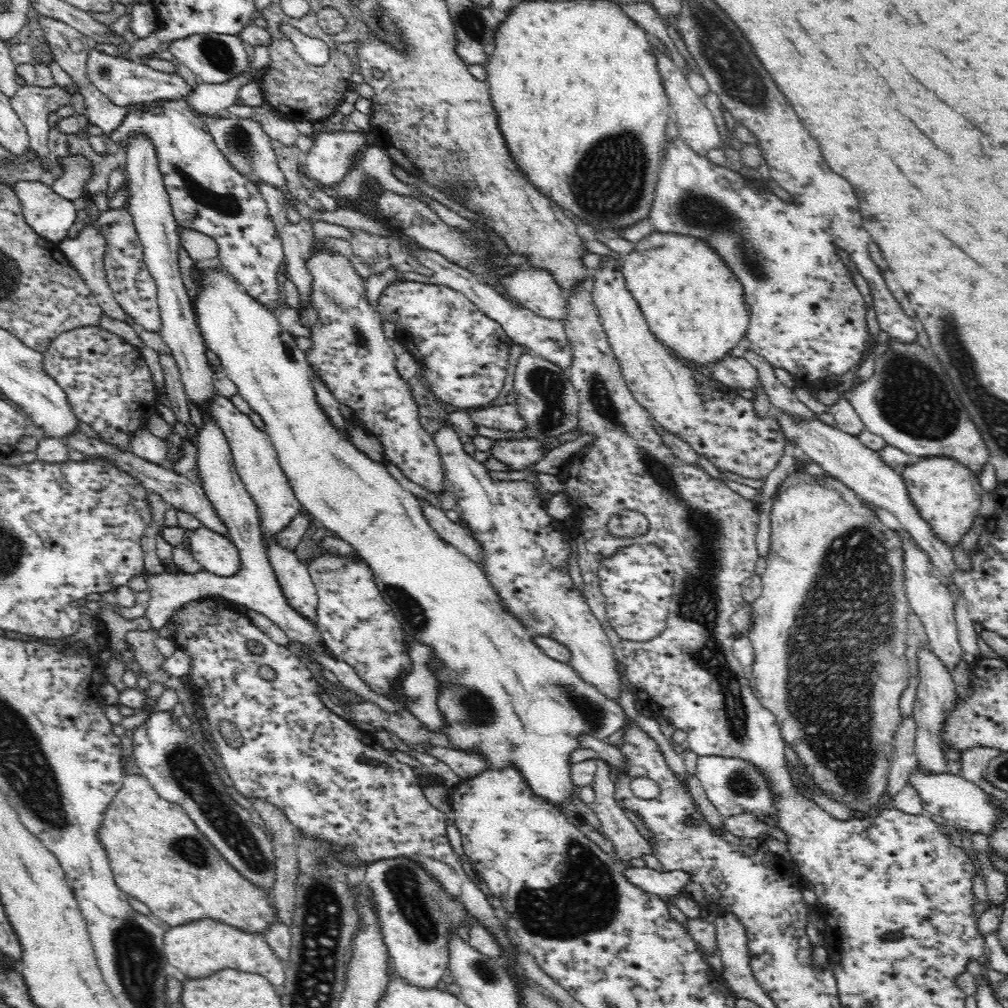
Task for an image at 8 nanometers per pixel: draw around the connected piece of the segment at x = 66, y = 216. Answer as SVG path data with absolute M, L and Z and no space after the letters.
M18 179L10 187L20 201L26 223L40 236L56 244L70 237L68 232L74 230L74 225L77 224L79 209L73 201L56 194L48 185L41 182Z

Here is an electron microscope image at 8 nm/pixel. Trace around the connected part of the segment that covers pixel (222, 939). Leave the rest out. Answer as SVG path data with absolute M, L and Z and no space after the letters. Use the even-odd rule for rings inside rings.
M216 920L189 921L173 925L164 934L163 953L165 960L178 969L187 979L208 977L221 969L240 969L243 972L259 973L275 988L281 988L286 978L286 964L280 961L266 945L263 934L250 934Z

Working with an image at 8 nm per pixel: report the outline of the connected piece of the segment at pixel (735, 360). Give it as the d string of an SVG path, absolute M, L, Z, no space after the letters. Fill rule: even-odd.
M726 356L718 364L702 368L701 372L733 389L746 388L746 390L754 391L760 385L759 374L755 366L743 356Z

